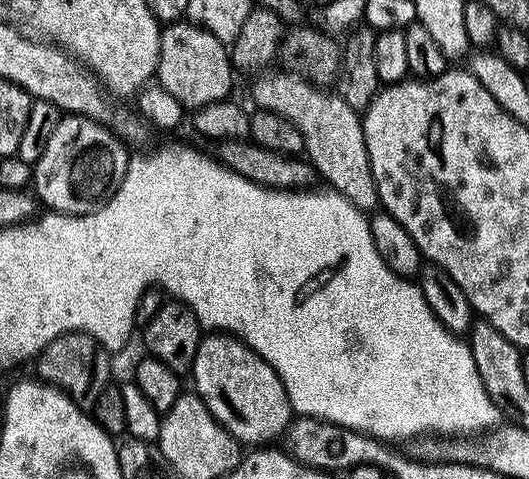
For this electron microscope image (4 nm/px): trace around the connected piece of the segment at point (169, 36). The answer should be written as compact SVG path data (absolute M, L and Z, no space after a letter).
M188 21L170 23L160 28L161 40L157 54L156 82L186 109L211 105L211 101L230 98L235 68L229 57L229 47L211 37L207 29Z

